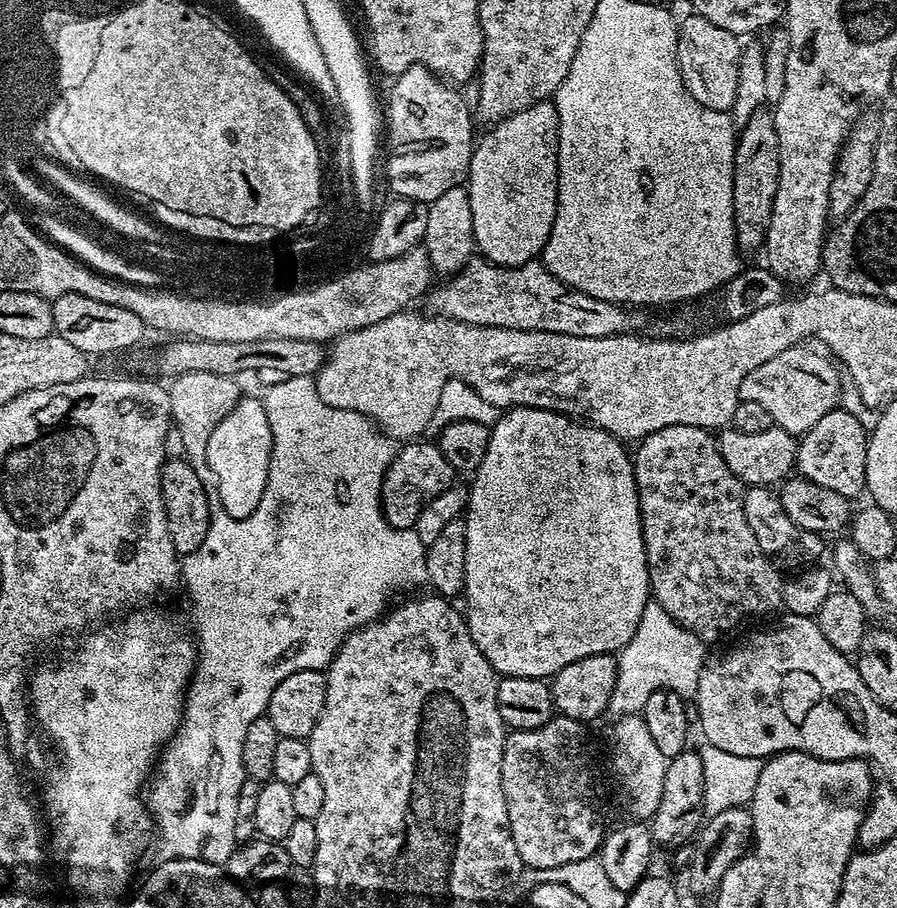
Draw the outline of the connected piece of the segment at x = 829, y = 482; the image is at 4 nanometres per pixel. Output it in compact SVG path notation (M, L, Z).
M843 406L830 409L810 430L799 437L796 446L795 471L801 477L818 486L826 486L826 490L835 490L849 498L856 498L859 492L865 491L866 456L869 429L858 422L856 412L847 412Z

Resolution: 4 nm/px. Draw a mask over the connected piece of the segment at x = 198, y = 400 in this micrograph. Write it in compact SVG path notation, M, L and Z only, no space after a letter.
M197 372L185 376L177 376L168 388L168 397L172 407L174 427L182 430L182 442L187 459L191 460L194 470L198 470L198 478L208 491L210 502L210 526L206 530L206 542L198 546L182 560L182 584L188 587L188 596L192 599L192 628L196 645L196 670L192 673L192 682L188 685L184 702L184 714L180 718L180 729L176 735L164 745L164 751L158 757L158 763L150 777L146 788L146 807L154 821L154 836L160 839L160 848L165 857L173 860L205 860L207 864L217 866L227 865L230 854L236 849L234 836L234 810L236 809L236 790L241 789L245 782L242 766L242 742L246 738L246 729L254 718L265 715L268 711L270 694L274 694L274 686L282 682L290 674L298 670L324 670L336 656L336 651L342 646L344 639L357 628L371 624L380 619L382 613L389 607L388 595L392 588L400 592L403 588L416 588L426 581L426 566L422 555L422 545L415 530L398 530L384 520L384 511L380 509L380 486L384 472L389 462L396 457L398 448L391 436L384 435L367 416L354 410L342 410L322 402L316 393L316 381L310 376L290 376L288 381L269 387L262 396L266 418L269 419L270 430L273 432L272 458L269 462L268 481L264 497L258 502L257 509L246 518L230 518L222 508L219 498L218 478L210 470L206 460L206 444L211 431L218 426L226 413L225 406L212 400L212 392L204 388L206 378Z

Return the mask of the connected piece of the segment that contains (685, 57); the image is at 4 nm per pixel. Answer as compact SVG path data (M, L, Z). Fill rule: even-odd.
M688 14L685 20L679 21L676 34L676 61L684 84L688 87L688 93L698 102L702 102L702 106L719 112L728 112L731 109L738 94L738 62L741 47L741 41L734 34L730 34L730 30L721 30L720 27L714 26L714 22L706 22L706 18Z

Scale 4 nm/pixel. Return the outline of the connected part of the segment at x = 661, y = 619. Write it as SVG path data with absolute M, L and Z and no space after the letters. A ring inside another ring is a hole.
M649 602L642 610L634 638L630 638L628 645L618 653L618 676L614 694L608 703L608 712L616 718L639 713L646 698L655 692L673 692L681 698L695 697L698 678L706 659L704 648L705 641L674 622L674 618L670 618L660 604Z

